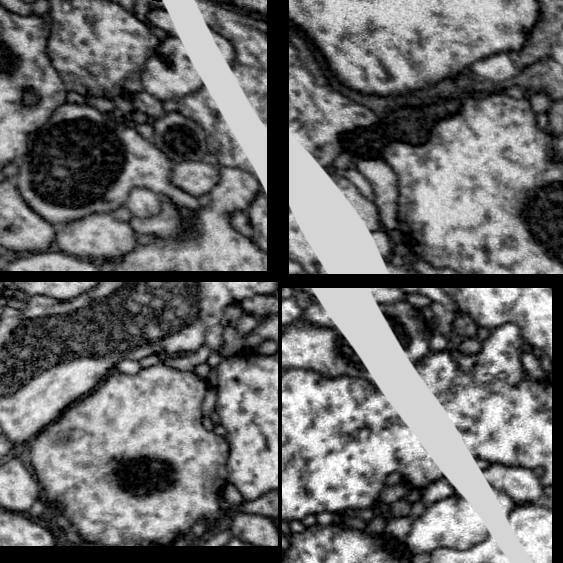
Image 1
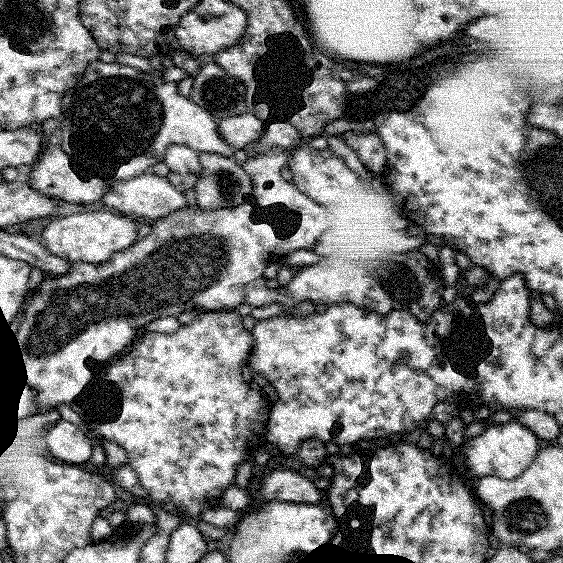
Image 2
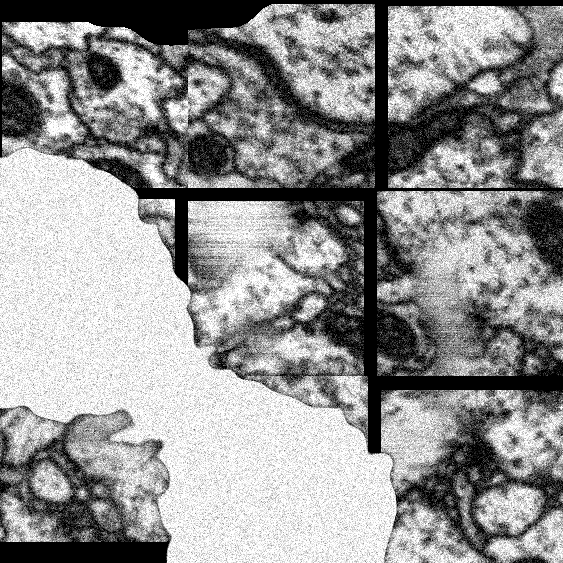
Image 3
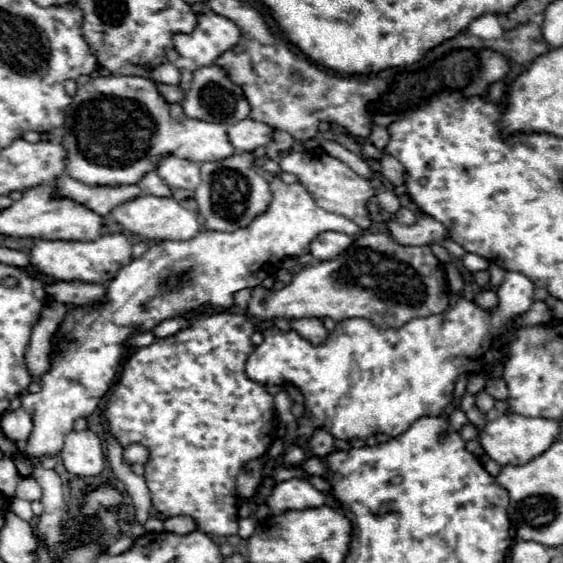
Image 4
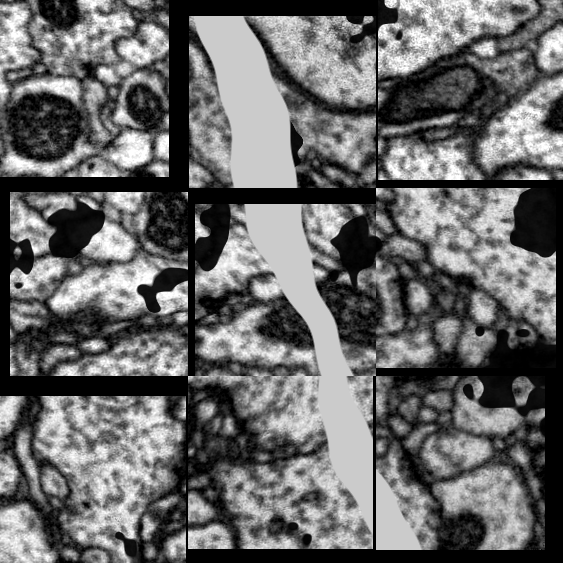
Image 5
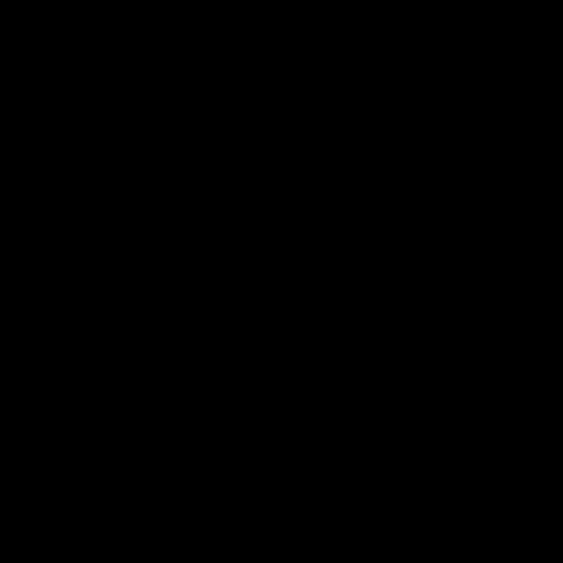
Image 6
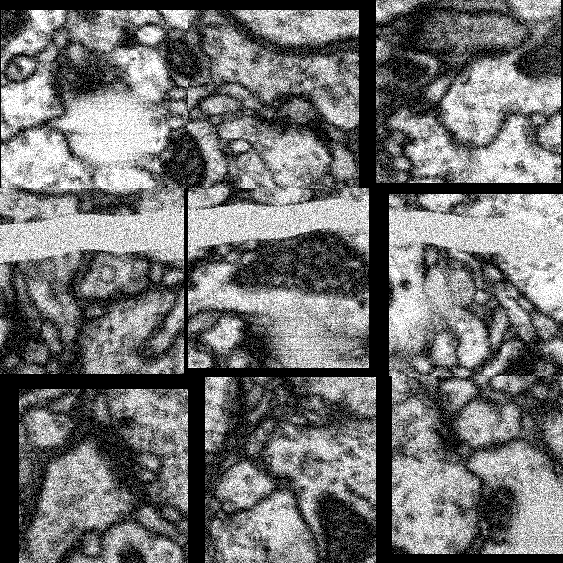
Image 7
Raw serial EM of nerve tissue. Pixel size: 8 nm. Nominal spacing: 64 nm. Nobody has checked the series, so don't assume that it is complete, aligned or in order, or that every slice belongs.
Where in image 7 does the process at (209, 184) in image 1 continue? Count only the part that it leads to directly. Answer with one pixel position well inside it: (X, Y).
(217, 105)

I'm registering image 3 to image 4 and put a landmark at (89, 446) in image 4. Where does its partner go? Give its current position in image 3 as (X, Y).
(57, 471)

